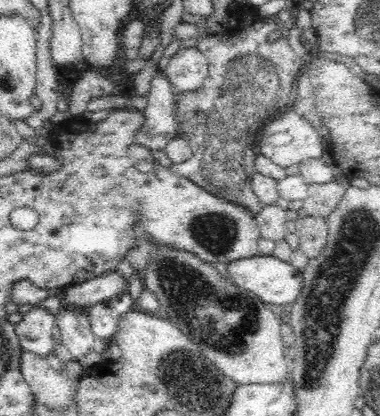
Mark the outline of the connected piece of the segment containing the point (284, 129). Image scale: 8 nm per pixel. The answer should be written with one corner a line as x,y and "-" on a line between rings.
287,108
280,116
274,116
266,122
260,131
256,147
259,154
269,158
274,164
282,168
300,164
302,161
321,159
328,156
327,146
323,143
318,130
314,129
304,116
296,114
292,108

